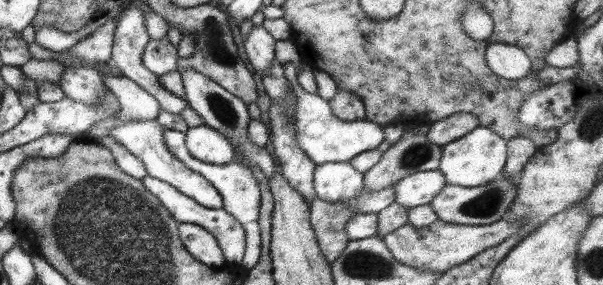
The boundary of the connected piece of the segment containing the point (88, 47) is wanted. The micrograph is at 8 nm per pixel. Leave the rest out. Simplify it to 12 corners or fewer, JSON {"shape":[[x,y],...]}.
{"shape":[[117,16],[85,36],[64,56],[80,62],[107,63]]}

